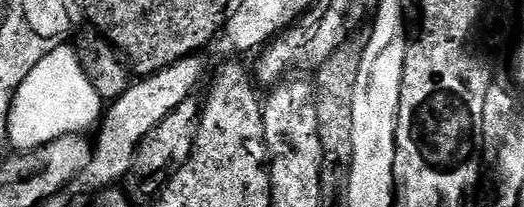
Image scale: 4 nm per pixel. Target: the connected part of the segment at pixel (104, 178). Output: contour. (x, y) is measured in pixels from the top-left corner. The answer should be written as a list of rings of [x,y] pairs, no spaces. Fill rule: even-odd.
[[[196,54],[184,56],[153,76],[137,79],[118,99],[107,105],[98,124],[100,133],[97,134],[96,140],[94,136],[92,157],[80,172],[79,183],[84,183],[86,187],[92,188],[91,190],[103,190],[113,187],[127,177],[140,140],[146,138],[146,134],[150,134],[150,130],[158,126],[158,122],[162,122],[162,118],[166,118],[166,114],[174,110],[174,106],[193,95],[192,91],[204,72],[204,64],[200,58]]]

